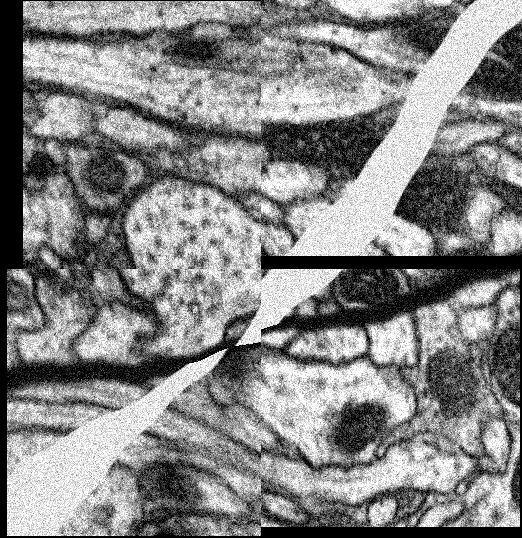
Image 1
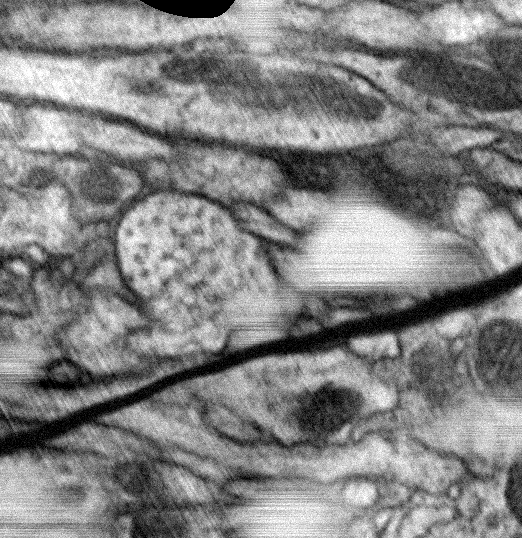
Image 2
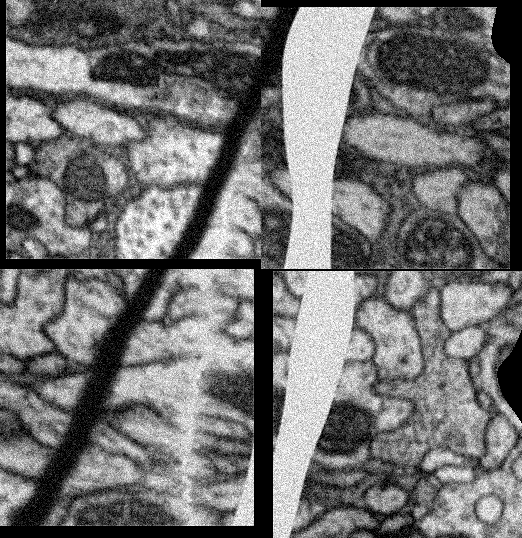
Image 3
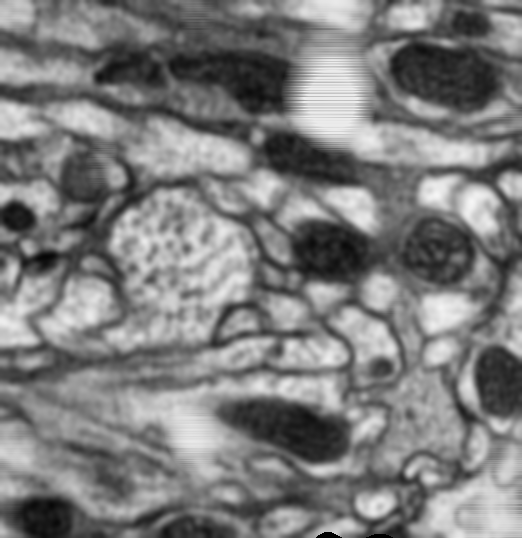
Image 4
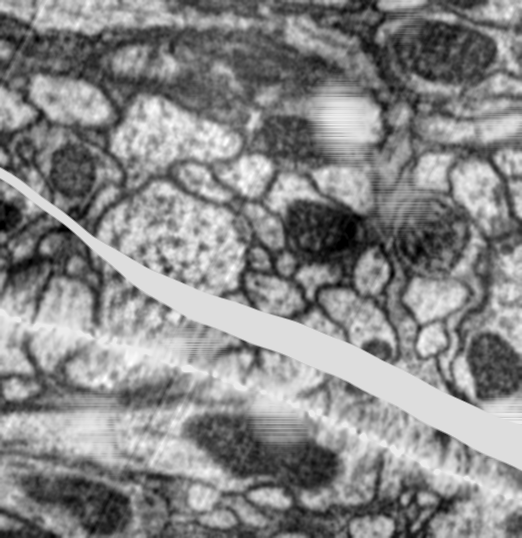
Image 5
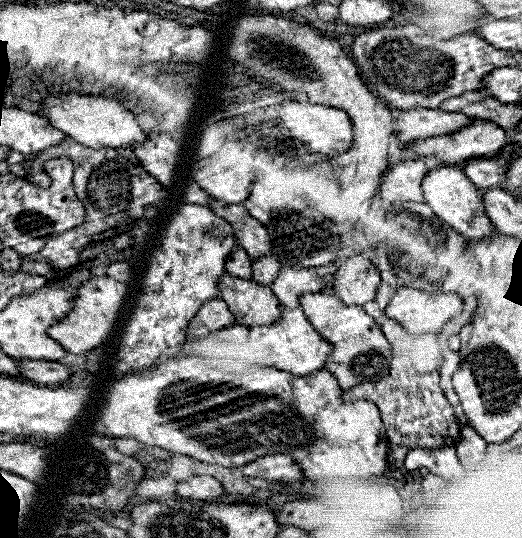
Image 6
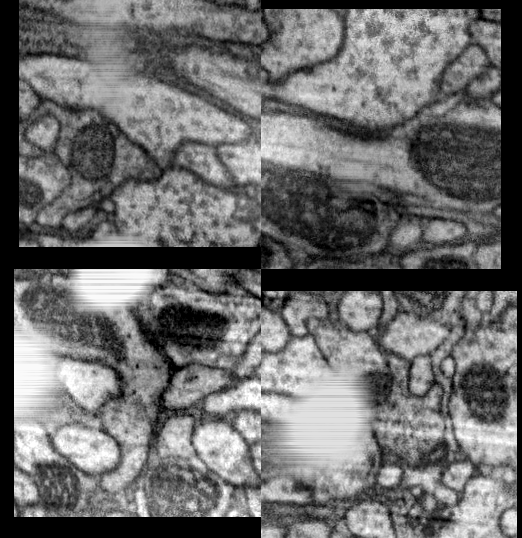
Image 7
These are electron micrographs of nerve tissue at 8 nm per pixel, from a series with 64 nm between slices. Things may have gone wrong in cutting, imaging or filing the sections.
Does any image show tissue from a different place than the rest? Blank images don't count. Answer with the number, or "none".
none

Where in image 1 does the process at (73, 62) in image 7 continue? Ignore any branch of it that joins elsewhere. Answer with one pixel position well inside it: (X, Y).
(128, 129)

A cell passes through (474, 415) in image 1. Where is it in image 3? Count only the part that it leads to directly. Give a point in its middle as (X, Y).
(446, 411)

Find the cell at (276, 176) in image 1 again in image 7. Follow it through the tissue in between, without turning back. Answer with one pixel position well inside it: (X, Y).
(248, 162)

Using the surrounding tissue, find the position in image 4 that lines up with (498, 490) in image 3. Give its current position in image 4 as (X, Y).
(480, 496)

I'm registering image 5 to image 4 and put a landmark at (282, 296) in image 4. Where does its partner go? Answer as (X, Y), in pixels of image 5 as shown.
(279, 281)

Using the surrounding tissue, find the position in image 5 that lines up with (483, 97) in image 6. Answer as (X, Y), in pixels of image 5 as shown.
(511, 81)

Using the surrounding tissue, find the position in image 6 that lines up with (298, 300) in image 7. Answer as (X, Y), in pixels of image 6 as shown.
(286, 272)

